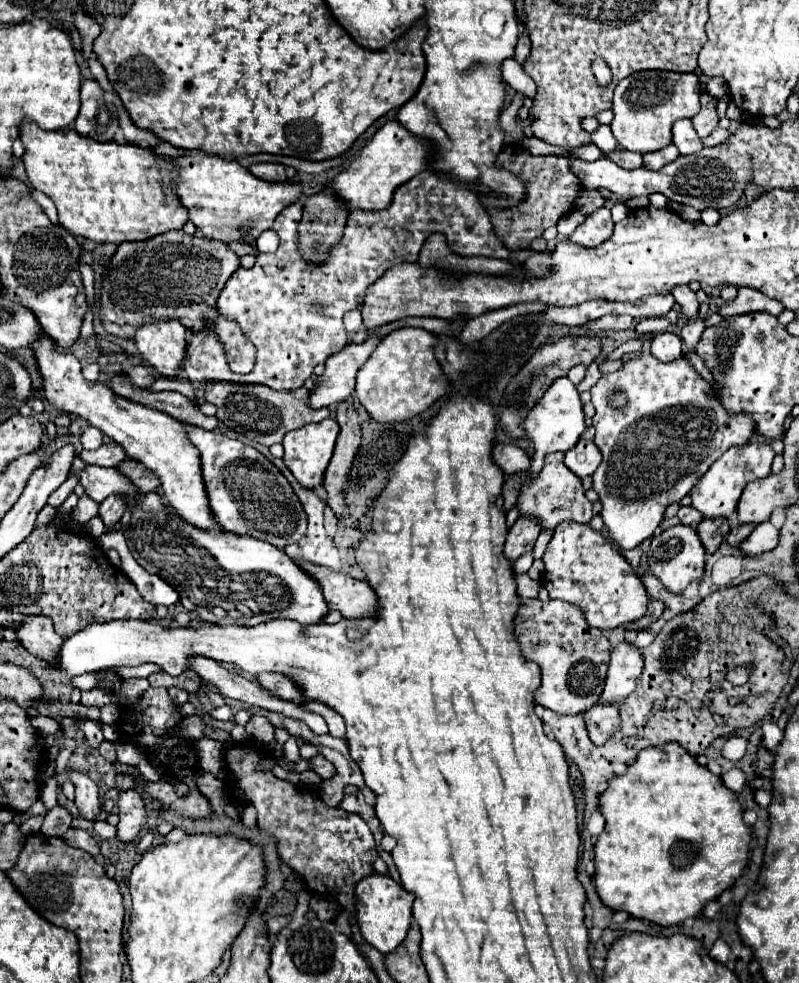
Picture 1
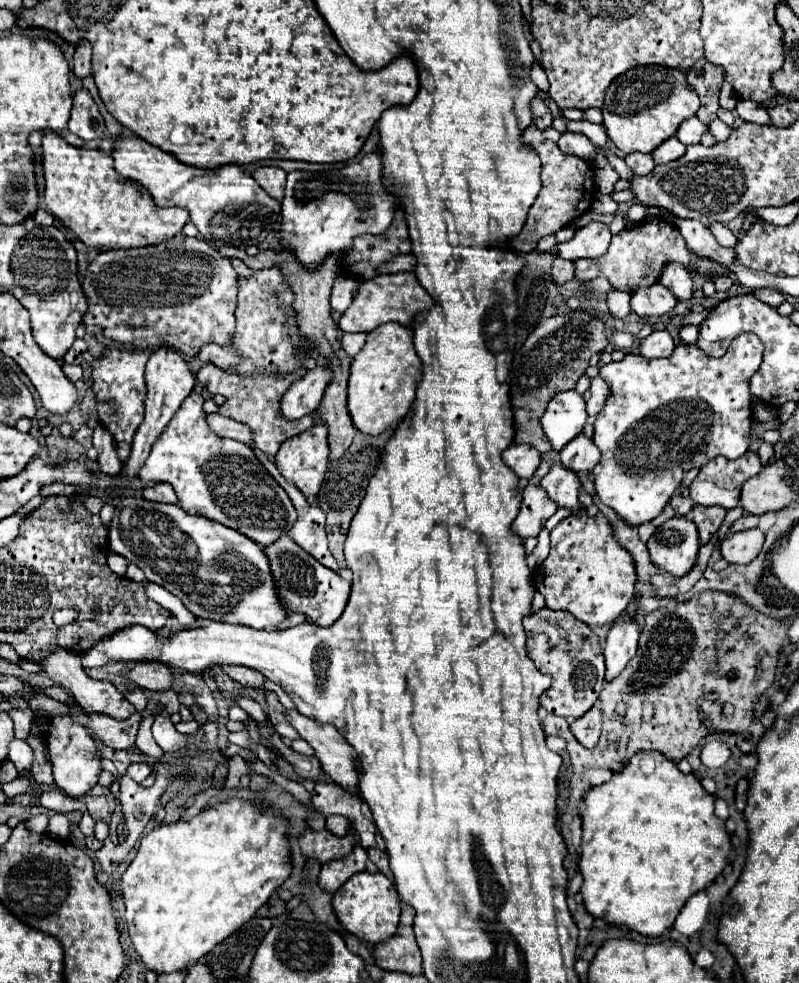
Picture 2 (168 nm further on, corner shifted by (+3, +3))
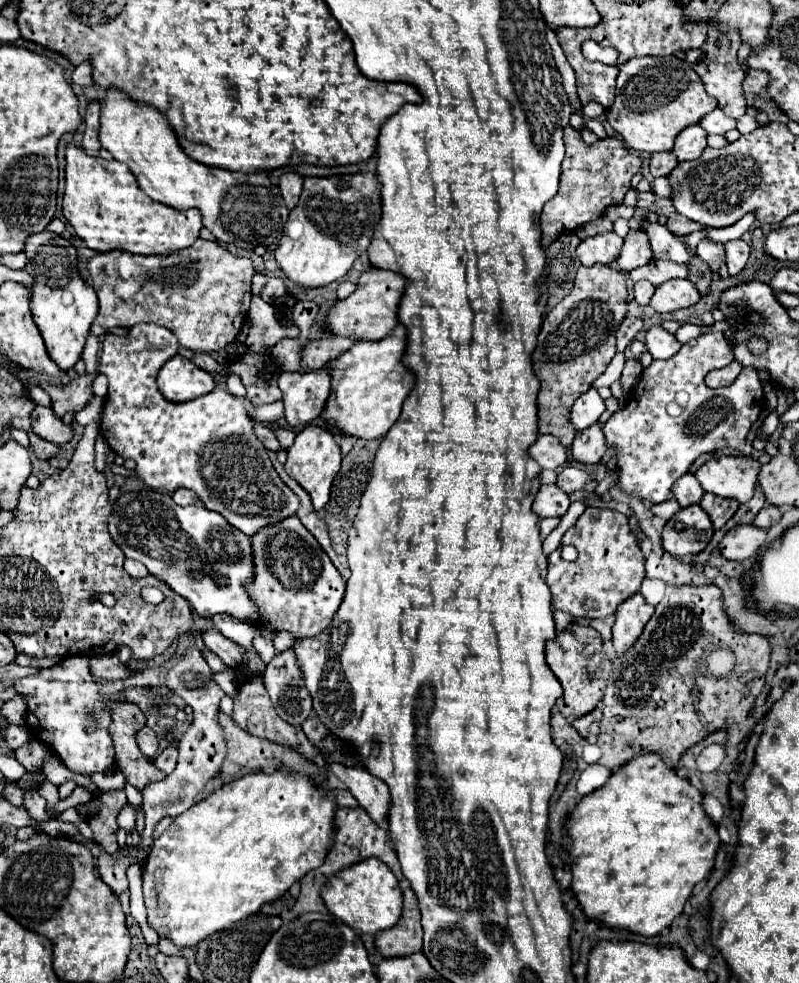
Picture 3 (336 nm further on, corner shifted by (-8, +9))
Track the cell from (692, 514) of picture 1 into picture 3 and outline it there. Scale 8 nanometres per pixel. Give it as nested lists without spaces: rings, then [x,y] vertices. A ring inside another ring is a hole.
[[[685,473],[679,481],[675,481],[675,489],[673,489],[673,497],[677,499],[677,503],[681,507],[689,507],[693,503],[699,503],[701,497],[705,495],[703,487],[699,485],[699,481],[695,479],[695,475]]]

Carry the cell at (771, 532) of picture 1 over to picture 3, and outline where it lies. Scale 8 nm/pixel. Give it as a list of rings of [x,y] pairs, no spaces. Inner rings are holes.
[[[735,525],[727,531],[727,535],[719,543],[719,551],[725,559],[743,561],[757,553],[757,549],[765,543],[767,531],[755,525]]]

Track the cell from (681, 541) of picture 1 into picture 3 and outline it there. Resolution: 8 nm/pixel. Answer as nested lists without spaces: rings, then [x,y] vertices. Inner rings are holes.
[[[701,505],[679,509],[663,527],[663,549],[675,557],[701,553],[713,537],[713,525]]]

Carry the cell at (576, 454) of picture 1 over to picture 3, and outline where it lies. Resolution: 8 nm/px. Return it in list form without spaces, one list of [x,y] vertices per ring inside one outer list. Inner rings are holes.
[[[591,425],[583,431],[577,431],[571,445],[571,453],[581,465],[599,463],[605,451],[607,451],[607,445],[605,445],[605,435],[601,431],[601,425]]]

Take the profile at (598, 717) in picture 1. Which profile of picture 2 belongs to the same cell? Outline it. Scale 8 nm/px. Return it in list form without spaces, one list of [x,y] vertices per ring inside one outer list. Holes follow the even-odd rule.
[[[592,707],[586,715],[572,721],[572,725],[570,725],[574,737],[584,747],[596,747],[596,743],[600,739],[600,727],[602,727],[602,713],[598,707]]]

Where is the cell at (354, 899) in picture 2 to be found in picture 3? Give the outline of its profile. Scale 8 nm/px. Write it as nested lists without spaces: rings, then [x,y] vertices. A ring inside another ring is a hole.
[[[369,857],[367,861],[359,861],[333,877],[327,879],[327,883],[321,887],[321,897],[325,899],[325,907],[329,913],[339,917],[345,925],[355,929],[357,933],[379,933],[383,929],[389,929],[395,925],[401,917],[401,907],[403,907],[403,895],[399,881],[383,865],[383,861],[375,861]]]

